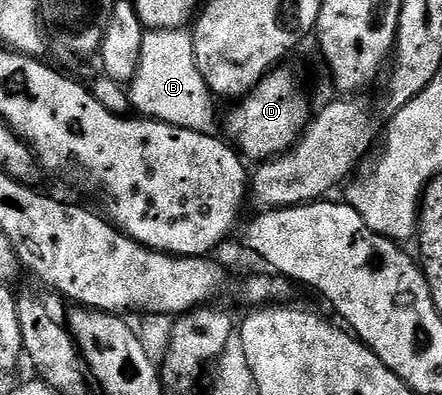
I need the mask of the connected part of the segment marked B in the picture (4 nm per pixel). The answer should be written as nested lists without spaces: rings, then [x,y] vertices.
[[[145,30],[142,57],[138,59],[138,73],[134,73],[127,93],[131,110],[137,116],[178,125],[182,129],[194,129],[194,133],[217,134],[217,100],[199,72],[195,41],[187,30]]]

